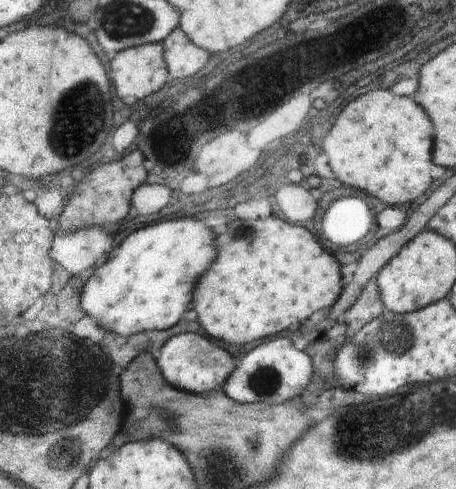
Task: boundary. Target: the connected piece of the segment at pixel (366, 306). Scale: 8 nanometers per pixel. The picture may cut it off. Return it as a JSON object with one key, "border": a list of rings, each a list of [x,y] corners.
{"border":[[[373,277],[363,289],[361,296],[350,306],[343,316],[346,324],[344,339],[350,339],[363,326],[377,318],[386,308],[381,300],[377,278]]]}

